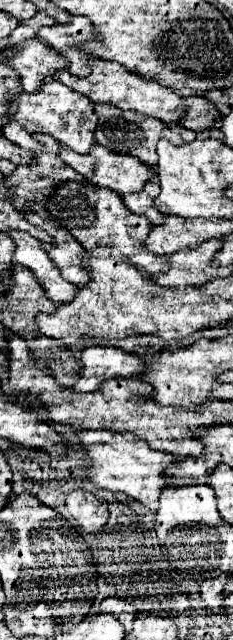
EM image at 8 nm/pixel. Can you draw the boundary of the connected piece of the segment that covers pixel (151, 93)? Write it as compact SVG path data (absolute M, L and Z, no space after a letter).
M91 59L91 75L81 79L77 75L71 75L69 71L59 71L53 75L53 79L61 81L63 85L71 87L73 91L89 97L93 103L113 103L117 105L119 109L131 109L131 111L137 111L141 115L147 115L147 117L155 117L155 119L161 119L169 125L179 125L181 119L185 117L185 103L183 103L183 97L177 95L173 89L167 89L163 85L159 85L157 81L151 81L151 79L145 79L137 73L131 73L127 69L123 69L121 65L117 63L111 63L111 61L103 61L103 59Z

